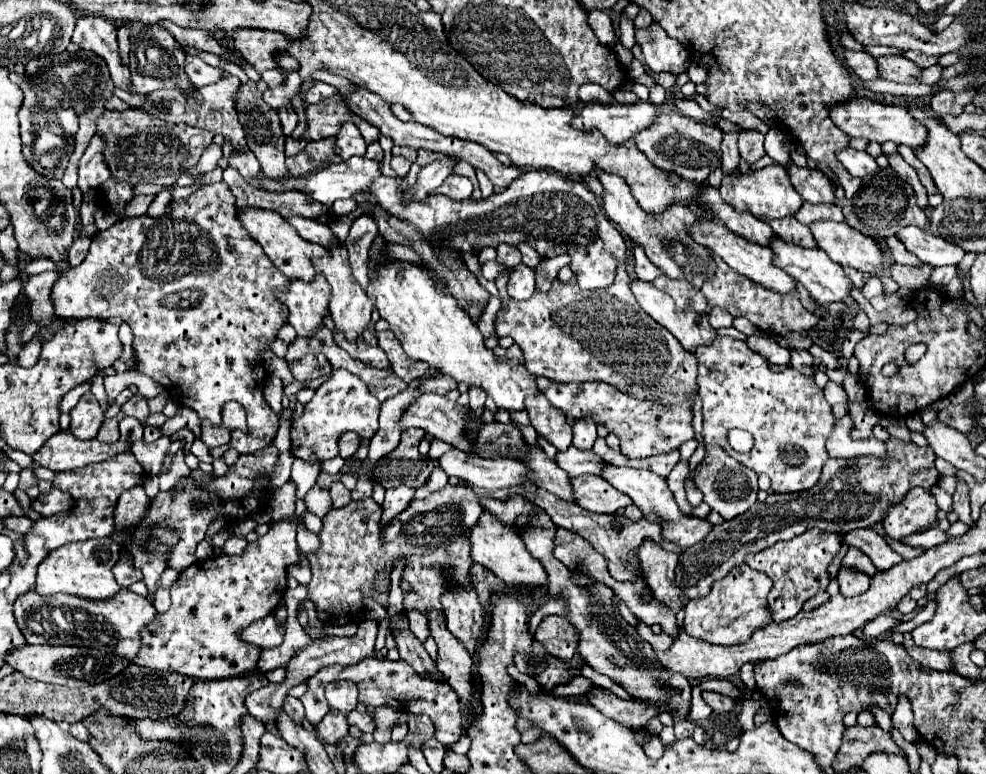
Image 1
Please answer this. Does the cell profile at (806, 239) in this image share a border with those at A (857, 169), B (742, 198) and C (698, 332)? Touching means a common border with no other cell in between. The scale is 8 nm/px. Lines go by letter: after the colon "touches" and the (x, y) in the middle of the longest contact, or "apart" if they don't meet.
A: apart
B: touches (776, 218)
C: apart

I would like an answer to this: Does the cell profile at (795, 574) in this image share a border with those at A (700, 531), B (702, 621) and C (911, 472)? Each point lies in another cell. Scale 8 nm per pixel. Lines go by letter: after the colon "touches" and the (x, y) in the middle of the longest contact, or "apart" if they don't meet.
A: apart
B: touches (768, 589)
C: touches (790, 539)

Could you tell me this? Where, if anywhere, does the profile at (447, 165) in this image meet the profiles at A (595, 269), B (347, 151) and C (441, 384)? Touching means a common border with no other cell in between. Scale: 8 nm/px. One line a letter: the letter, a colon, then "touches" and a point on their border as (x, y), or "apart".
A: touches (413, 198)
B: apart
C: apart

